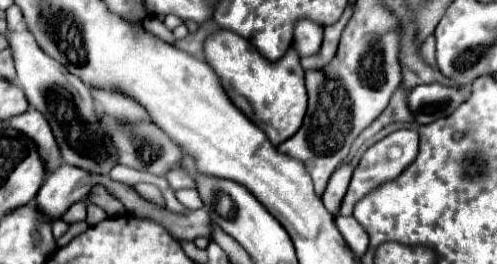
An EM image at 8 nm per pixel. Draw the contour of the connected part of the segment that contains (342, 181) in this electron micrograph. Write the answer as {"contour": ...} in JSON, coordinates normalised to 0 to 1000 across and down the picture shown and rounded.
{"contour":[[[686,625],[674,640],[674,655],[666,663],[662,678],[662,701],[650,731],[650,777],[654,792],[666,807],[666,814],[678,814],[682,807],[682,784],[686,784],[686,761],[698,731],[698,708],[702,708],[702,686],[706,686],[706,625]]]}

